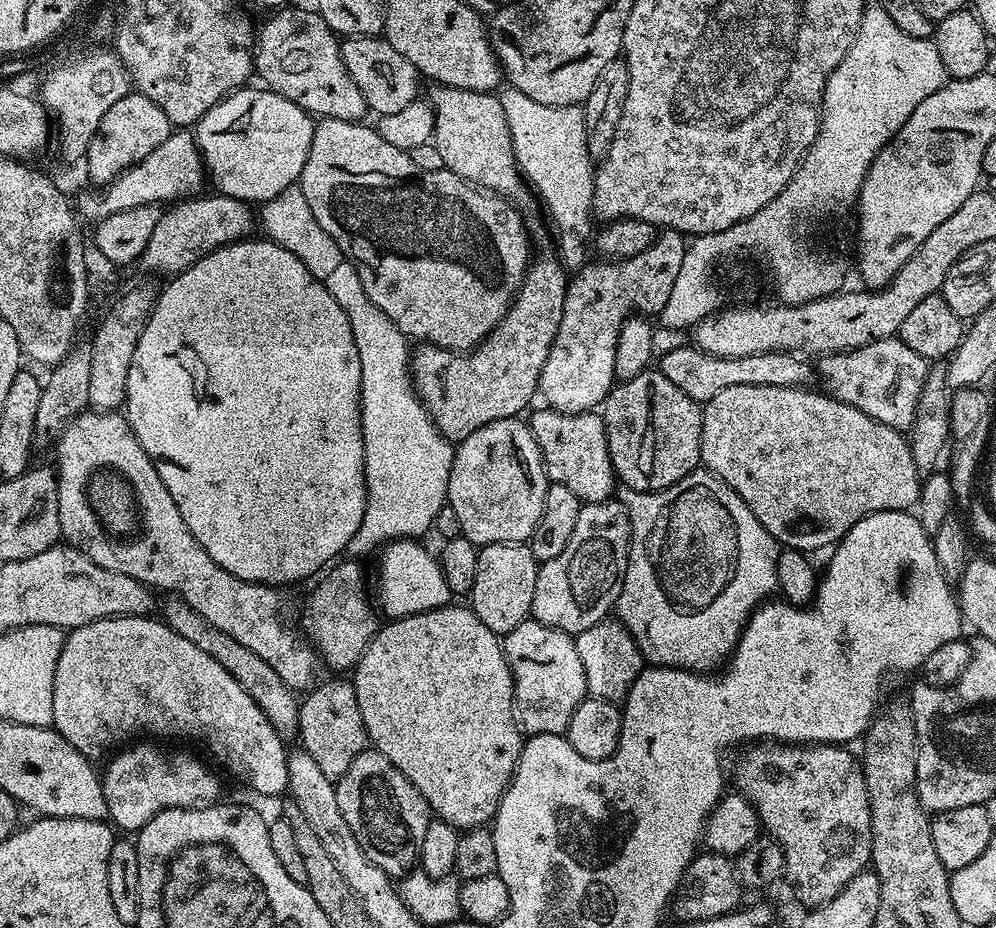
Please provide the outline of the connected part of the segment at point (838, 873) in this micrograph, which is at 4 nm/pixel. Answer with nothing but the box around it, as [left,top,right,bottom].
[736,742,872,909]

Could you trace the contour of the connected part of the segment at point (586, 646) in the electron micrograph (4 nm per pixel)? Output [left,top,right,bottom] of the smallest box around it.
[574,618,646,705]

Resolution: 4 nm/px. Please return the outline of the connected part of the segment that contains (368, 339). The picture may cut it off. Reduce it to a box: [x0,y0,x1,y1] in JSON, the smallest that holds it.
[323,262,454,558]

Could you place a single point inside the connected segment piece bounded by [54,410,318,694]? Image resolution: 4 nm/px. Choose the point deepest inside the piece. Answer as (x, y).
(112, 506)

